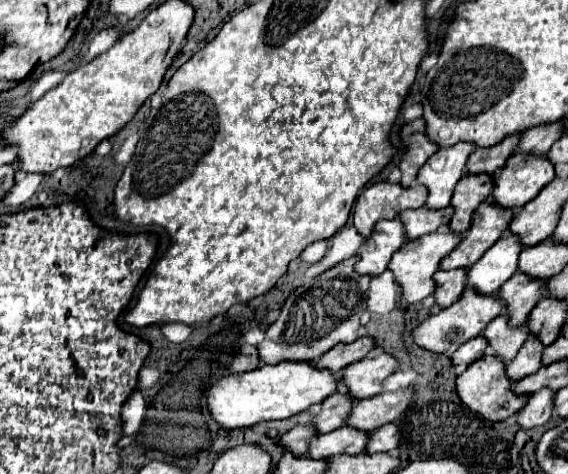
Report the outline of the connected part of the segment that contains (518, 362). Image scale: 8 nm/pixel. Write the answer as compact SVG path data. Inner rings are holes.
M531 335L523 343L521 351L517 353L517 357L507 365L505 373L509 375L509 379L513 379L517 383L519 379L525 379L527 375L537 373L541 369L541 353L543 353L543 349L545 347Z

